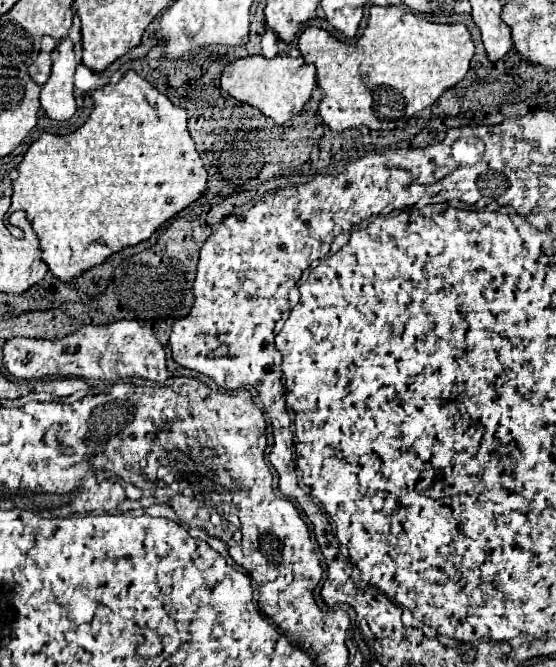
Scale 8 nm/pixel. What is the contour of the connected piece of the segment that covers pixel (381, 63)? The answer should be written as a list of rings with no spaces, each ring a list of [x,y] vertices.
[[[370,5],[370,15],[362,39],[342,41],[326,29],[306,27],[304,31],[300,31],[296,43],[304,63],[316,65],[316,83],[324,93],[318,103],[318,117],[322,117],[322,121],[332,131],[354,129],[360,125],[368,129],[394,129],[396,125],[408,121],[414,113],[432,105],[444,89],[454,87],[458,81],[462,81],[470,69],[470,59],[474,55],[474,43],[464,25],[430,23],[422,15],[402,11],[394,5]]]

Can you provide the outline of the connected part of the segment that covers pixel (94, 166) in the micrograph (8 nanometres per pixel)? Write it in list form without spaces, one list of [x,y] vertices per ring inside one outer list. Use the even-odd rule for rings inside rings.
[[[128,69],[118,83],[108,83],[100,89],[94,91],[94,107],[92,107],[92,113],[88,115],[86,123],[82,127],[78,127],[74,133],[68,133],[68,135],[52,135],[52,133],[46,133],[46,135],[40,135],[40,139],[36,139],[30,149],[26,151],[22,163],[18,165],[18,179],[14,179],[12,183],[12,189],[14,193],[11,196],[11,205],[5,216],[6,226],[10,233],[18,238],[24,237],[24,232],[17,227],[9,224],[8,219],[10,215],[16,211],[16,209],[24,209],[26,215],[28,215],[28,221],[32,225],[32,229],[36,231],[38,239],[40,239],[40,247],[42,247],[42,259],[44,263],[48,265],[48,269],[62,281],[70,281],[72,277],[78,277],[82,271],[102,263],[106,257],[110,257],[112,253],[120,251],[122,247],[128,247],[128,245],[136,245],[140,241],[146,241],[164,221],[168,221],[170,217],[174,217],[178,211],[182,211],[184,207],[188,207],[192,201],[196,201],[204,191],[206,191],[206,169],[204,169],[204,163],[202,163],[202,157],[198,155],[196,151],[196,145],[188,133],[188,127],[186,127],[186,109],[182,107],[176,107],[164,93],[160,93],[154,85],[150,85],[144,77],[140,77],[134,69]]]

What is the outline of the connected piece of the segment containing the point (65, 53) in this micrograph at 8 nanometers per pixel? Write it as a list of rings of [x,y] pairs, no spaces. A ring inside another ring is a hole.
[[[70,37],[58,41],[56,49],[50,53],[52,73],[48,81],[42,85],[40,105],[48,117],[66,121],[76,113],[74,101],[74,69],[76,69],[76,53]]]

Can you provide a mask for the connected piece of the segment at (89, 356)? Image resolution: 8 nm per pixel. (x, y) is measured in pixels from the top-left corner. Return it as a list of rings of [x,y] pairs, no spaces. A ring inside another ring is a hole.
[[[120,319],[106,325],[82,325],[64,339],[26,339],[12,337],[6,341],[4,367],[16,379],[44,379],[58,375],[62,378],[102,379],[109,381],[144,377],[156,383],[168,379],[166,351],[154,331],[142,327],[134,319]]]

